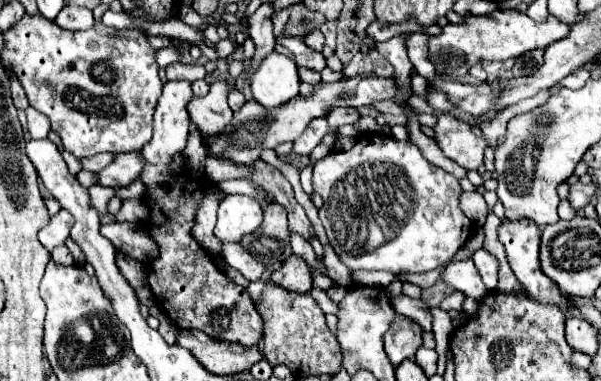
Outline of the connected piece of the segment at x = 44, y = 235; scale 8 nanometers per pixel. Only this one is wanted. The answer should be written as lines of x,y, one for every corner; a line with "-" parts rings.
60,209
50,219
50,223
44,229
40,229
38,239
48,251
52,251
54,247
64,245
64,241
70,237
70,229
72,229
72,215
68,211
64,211
64,209

